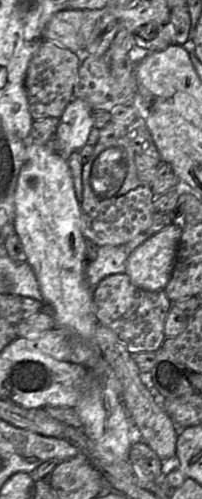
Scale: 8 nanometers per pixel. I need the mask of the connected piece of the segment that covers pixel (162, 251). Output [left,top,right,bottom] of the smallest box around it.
[124,220,182,291]

